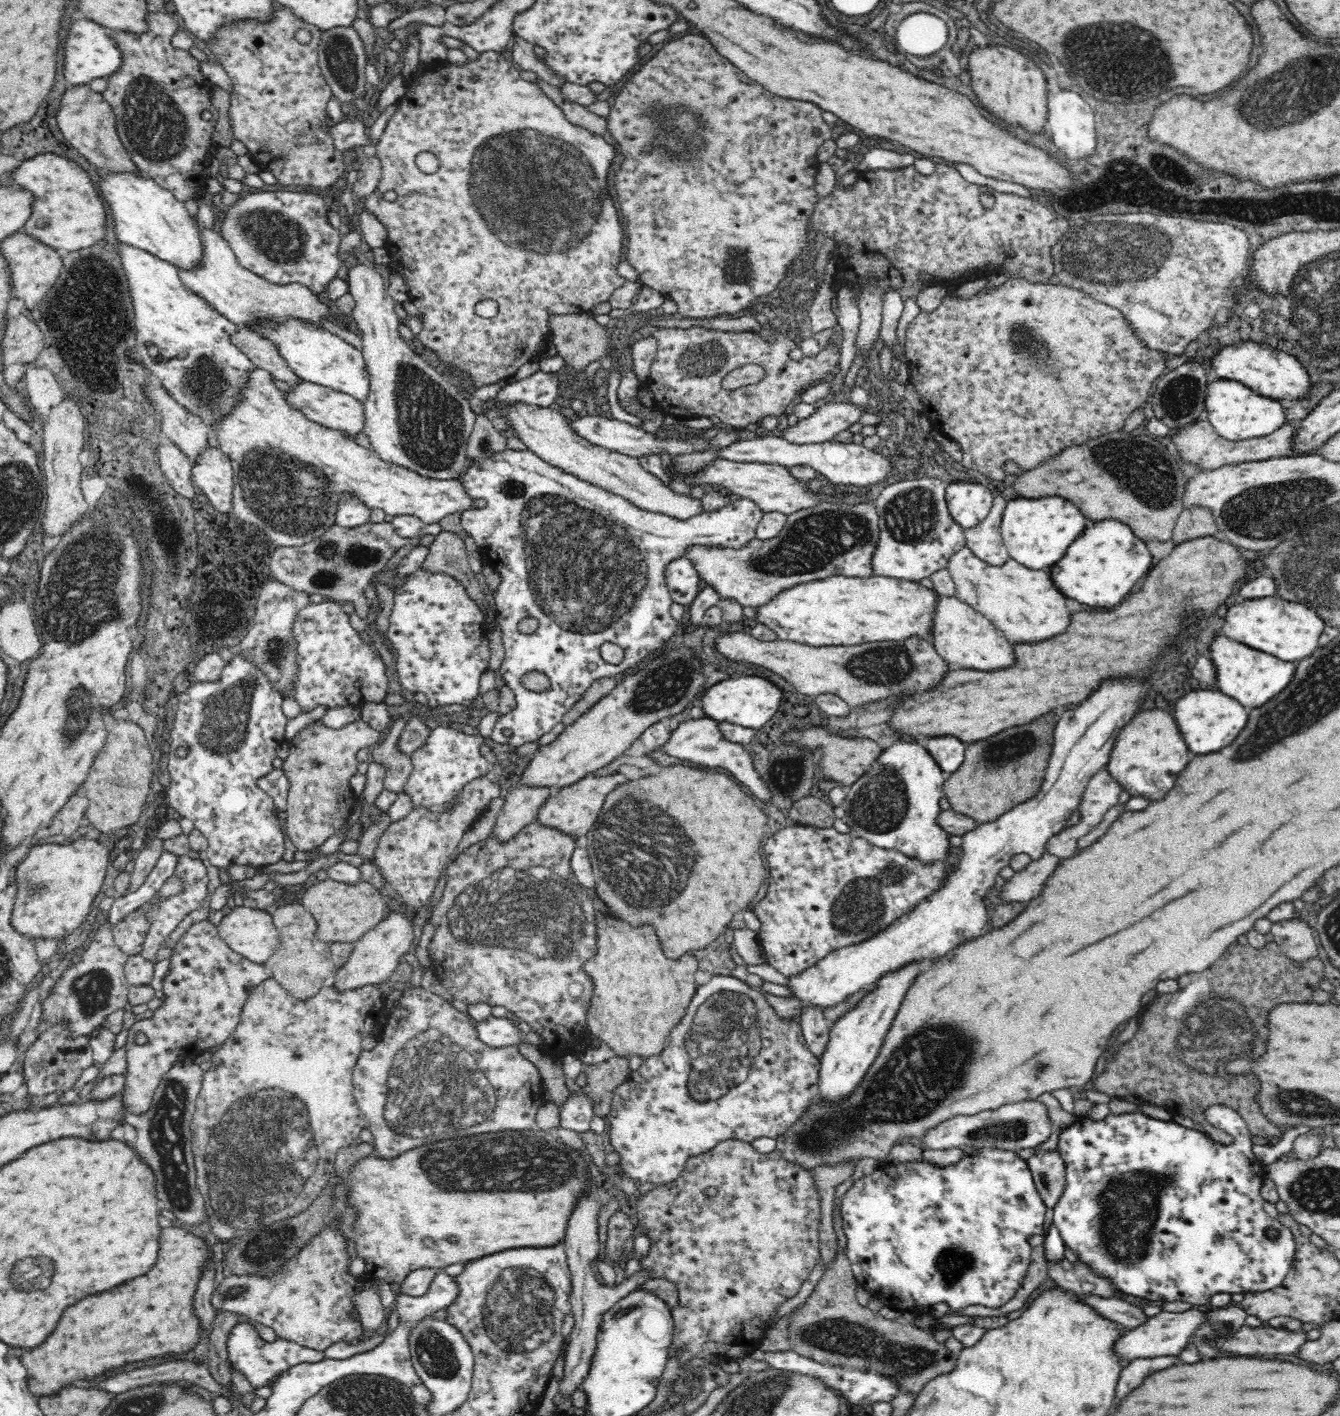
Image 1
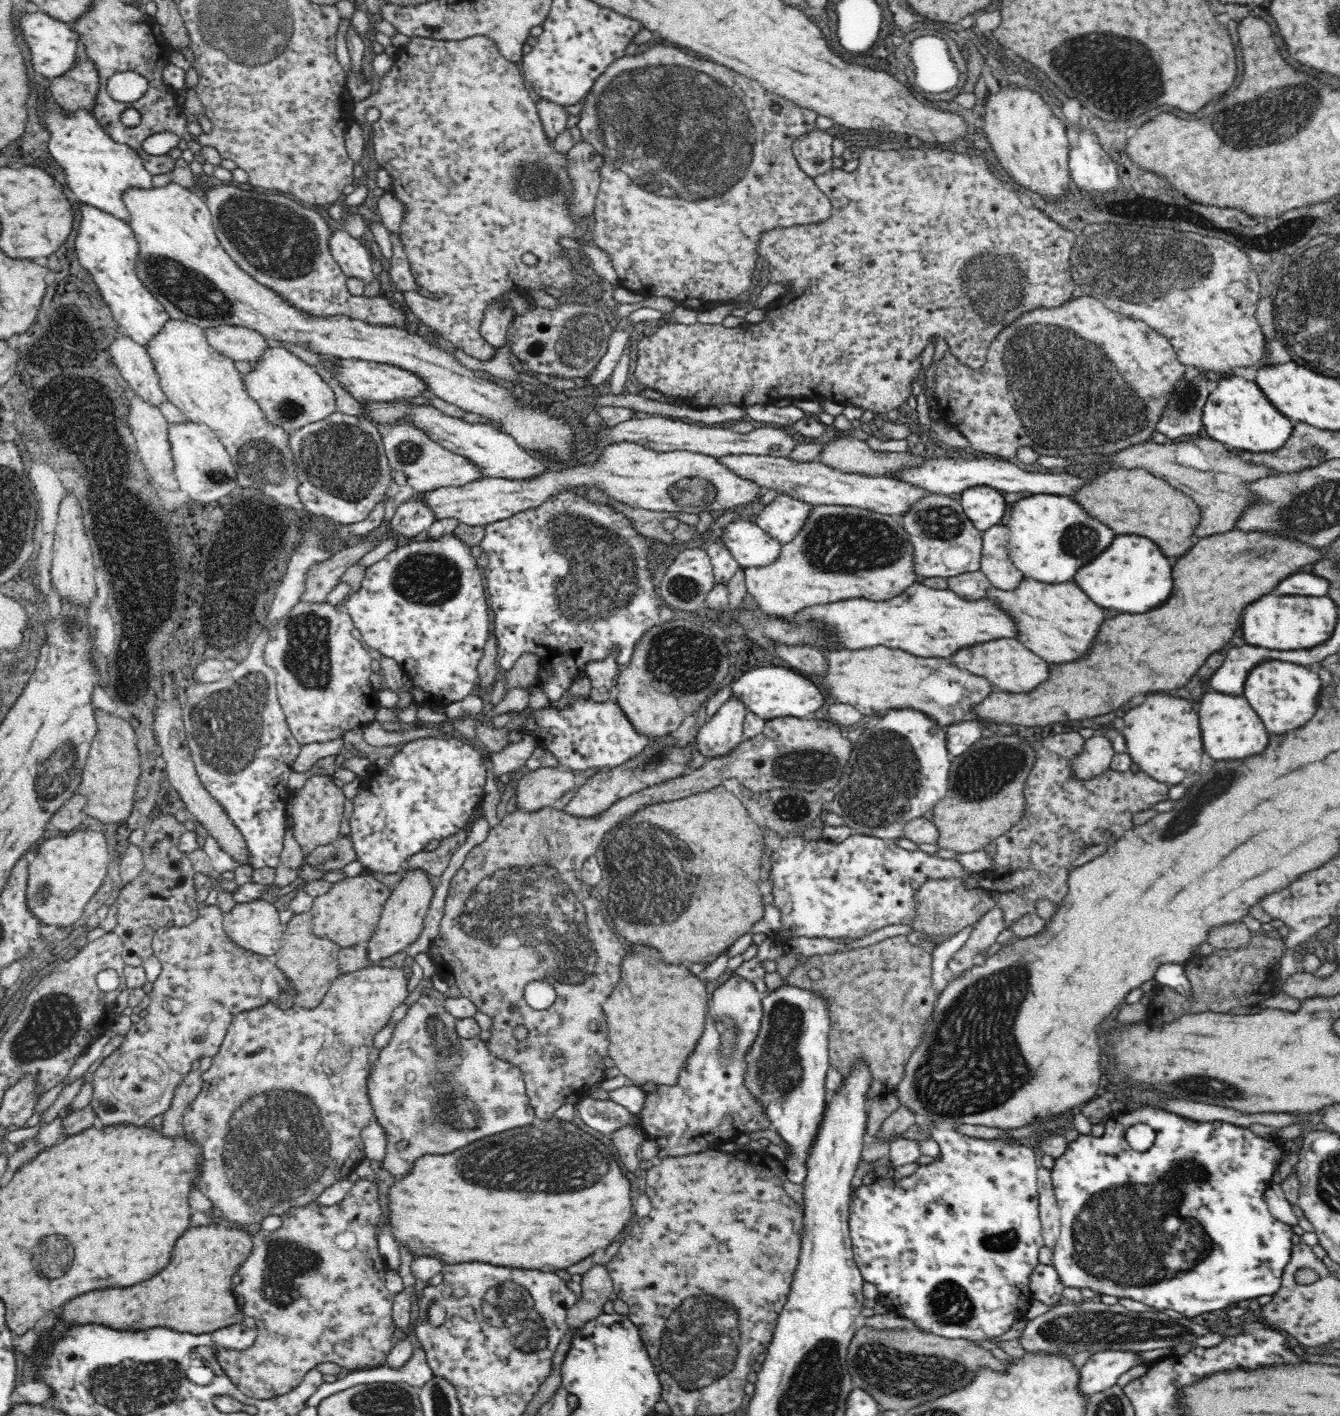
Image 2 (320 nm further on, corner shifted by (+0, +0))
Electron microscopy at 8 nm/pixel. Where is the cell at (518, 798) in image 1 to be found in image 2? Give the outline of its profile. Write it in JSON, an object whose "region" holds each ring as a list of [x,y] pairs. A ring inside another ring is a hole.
{"region":[[[542,767],[520,776],[516,784],[516,808],[520,811],[536,812],[551,807],[568,790],[581,781],[581,775],[568,768]]]}

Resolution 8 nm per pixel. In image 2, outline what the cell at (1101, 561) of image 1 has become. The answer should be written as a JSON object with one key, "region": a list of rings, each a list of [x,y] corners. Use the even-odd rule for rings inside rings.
{"region":[[[1130,534],[1116,536],[1108,548],[1076,570],[1074,580],[1098,606],[1130,614],[1142,614],[1156,608],[1162,600],[1166,600],[1166,596],[1170,596],[1172,588],[1170,564],[1166,556],[1152,540]]]}

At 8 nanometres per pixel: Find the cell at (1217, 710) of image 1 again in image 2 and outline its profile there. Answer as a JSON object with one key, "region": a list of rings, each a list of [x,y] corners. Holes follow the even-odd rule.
{"region":[[[1206,692],[1198,700],[1198,722],[1204,754],[1210,758],[1242,758],[1260,752],[1266,746],[1268,732],[1262,719],[1244,695],[1230,696],[1222,692]]]}

